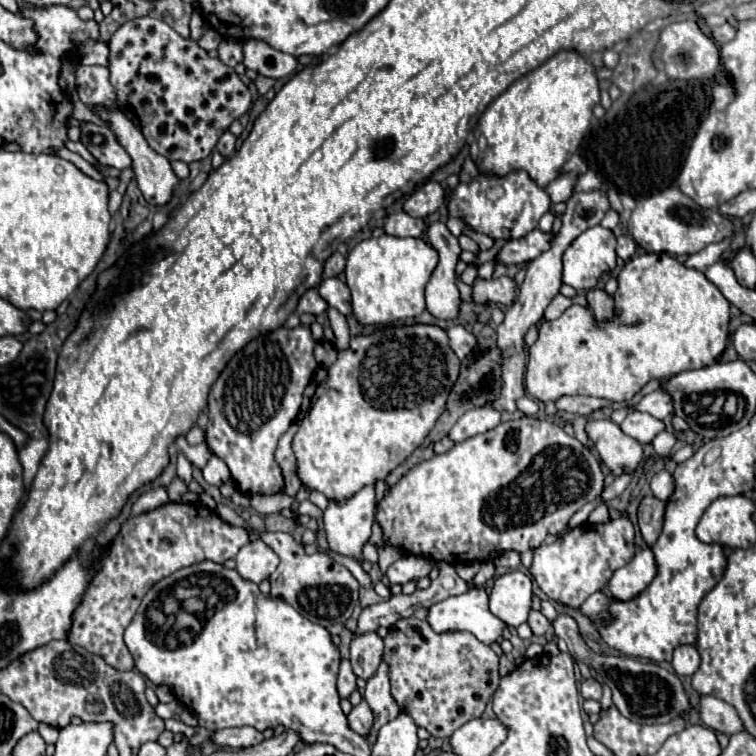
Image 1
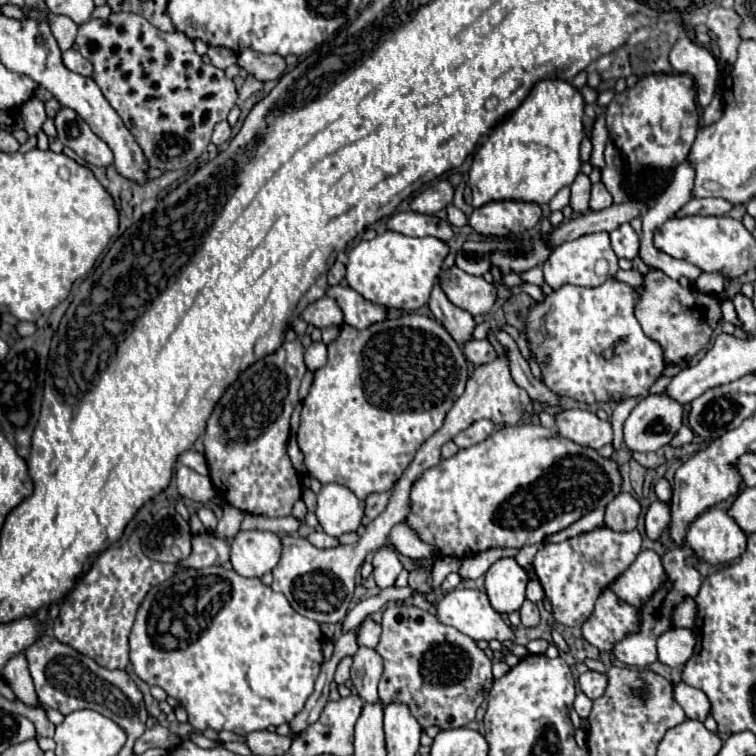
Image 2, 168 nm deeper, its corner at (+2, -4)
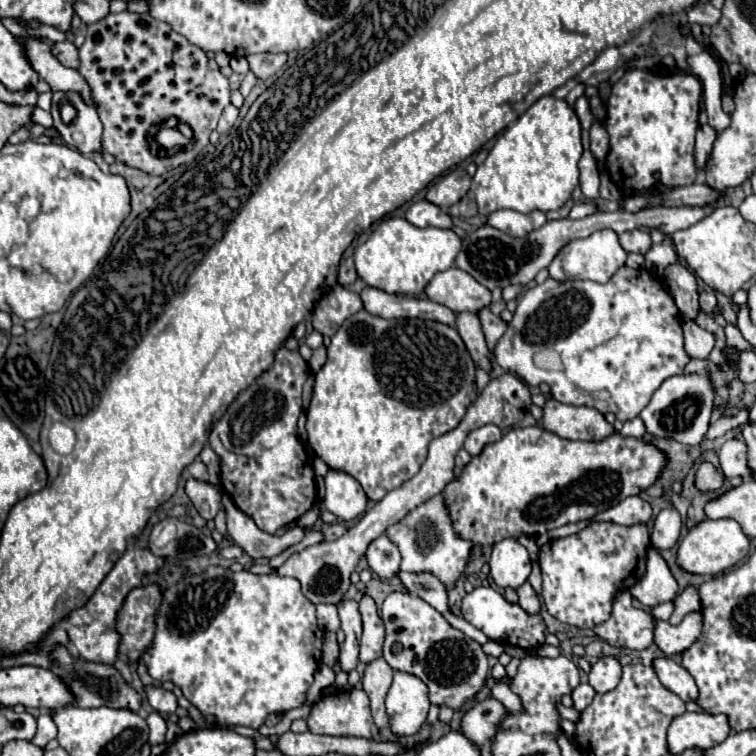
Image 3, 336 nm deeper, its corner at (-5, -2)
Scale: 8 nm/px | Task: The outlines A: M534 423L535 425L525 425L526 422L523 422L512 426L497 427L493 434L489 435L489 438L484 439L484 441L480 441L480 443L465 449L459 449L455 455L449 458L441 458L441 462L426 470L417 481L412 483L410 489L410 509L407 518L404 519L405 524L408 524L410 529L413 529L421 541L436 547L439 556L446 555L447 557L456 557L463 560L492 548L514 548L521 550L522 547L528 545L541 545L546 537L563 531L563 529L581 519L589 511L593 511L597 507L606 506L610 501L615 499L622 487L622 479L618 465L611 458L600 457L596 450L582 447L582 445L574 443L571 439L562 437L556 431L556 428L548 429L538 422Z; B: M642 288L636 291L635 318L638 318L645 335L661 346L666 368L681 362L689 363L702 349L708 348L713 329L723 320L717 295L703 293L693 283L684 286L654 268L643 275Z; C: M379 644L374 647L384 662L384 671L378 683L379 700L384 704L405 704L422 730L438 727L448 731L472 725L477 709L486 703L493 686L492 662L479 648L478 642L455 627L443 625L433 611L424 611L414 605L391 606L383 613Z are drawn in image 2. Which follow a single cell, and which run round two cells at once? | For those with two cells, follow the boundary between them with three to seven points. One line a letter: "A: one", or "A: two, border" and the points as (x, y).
A: one
B: one
C: one

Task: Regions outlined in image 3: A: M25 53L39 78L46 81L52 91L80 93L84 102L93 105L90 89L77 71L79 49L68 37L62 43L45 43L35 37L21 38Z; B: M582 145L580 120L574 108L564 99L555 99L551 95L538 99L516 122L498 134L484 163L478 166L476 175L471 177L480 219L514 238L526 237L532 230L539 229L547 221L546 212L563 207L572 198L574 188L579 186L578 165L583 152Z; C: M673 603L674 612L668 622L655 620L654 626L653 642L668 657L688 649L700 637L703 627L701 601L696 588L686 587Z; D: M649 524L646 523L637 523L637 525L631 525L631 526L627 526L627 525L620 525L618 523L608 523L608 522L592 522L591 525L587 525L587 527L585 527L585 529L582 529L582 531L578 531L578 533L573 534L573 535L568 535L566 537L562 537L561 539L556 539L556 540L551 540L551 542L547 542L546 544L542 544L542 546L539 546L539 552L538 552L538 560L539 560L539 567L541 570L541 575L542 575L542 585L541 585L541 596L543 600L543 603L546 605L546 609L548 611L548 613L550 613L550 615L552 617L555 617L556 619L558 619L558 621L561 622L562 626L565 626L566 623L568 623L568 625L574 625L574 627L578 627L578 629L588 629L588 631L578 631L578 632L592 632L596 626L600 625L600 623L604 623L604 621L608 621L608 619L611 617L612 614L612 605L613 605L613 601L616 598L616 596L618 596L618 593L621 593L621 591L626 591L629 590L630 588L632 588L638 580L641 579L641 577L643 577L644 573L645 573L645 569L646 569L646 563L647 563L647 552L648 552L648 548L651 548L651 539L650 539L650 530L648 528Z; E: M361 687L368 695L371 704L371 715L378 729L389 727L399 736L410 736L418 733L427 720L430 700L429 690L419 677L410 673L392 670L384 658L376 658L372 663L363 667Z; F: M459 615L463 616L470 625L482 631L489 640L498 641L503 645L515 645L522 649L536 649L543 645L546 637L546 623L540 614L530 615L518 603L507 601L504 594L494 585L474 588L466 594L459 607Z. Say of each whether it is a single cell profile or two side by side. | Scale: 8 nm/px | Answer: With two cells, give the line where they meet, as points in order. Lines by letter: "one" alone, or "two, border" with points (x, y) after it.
A: two, border (49, 42), (49, 48), (55, 58), (61, 64), (76, 69)
B: two, border (545, 212), (531, 210), (524, 213), (504, 208), (492, 212), (485, 220)
C: two, border (700, 611), (689, 612), (677, 624), (666, 622)
D: one
E: two, border (395, 671), (384, 698), (384, 706), (389, 716), (389, 726)
F: one

